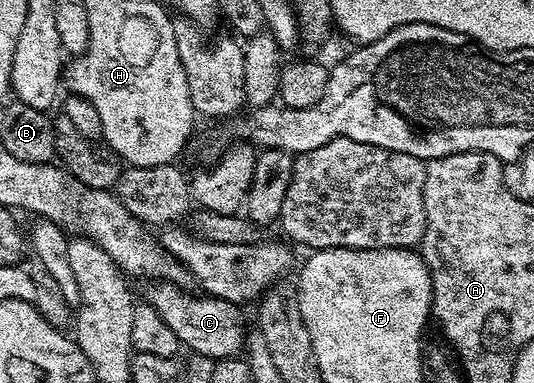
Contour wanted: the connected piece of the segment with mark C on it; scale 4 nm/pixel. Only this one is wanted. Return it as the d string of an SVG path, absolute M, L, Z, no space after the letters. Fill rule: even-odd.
M152 283L149 285L152 286L145 291L143 300L150 307L154 307L154 311L158 311L158 315L162 315L162 319L166 319L170 331L174 331L174 335L178 335L181 346L189 354L197 353L212 357L217 362L224 360L225 357L237 356L245 348L246 329L244 329L244 323L240 319L241 306L237 302L207 295L195 297L192 293L183 293L179 289L181 286L176 283Z

